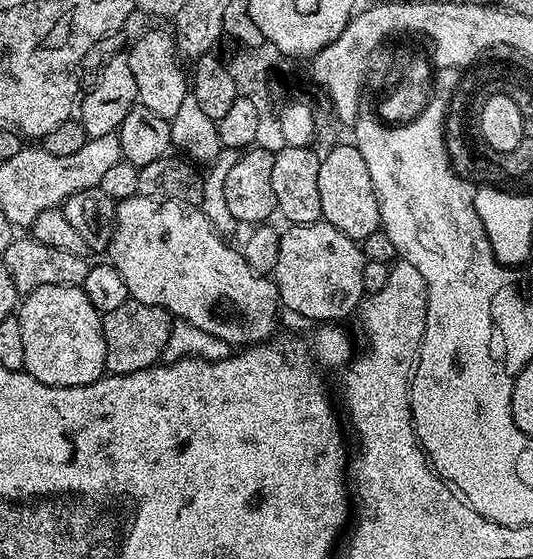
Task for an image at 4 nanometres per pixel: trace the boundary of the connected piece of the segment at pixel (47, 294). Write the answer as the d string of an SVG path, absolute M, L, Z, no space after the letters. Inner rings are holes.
M39 285L30 295L20 300L16 312L19 326L23 328L23 361L25 374L35 377L43 385L52 387L78 387L91 385L106 374L105 338L101 328L102 312L87 301L87 293L82 287L71 285Z

